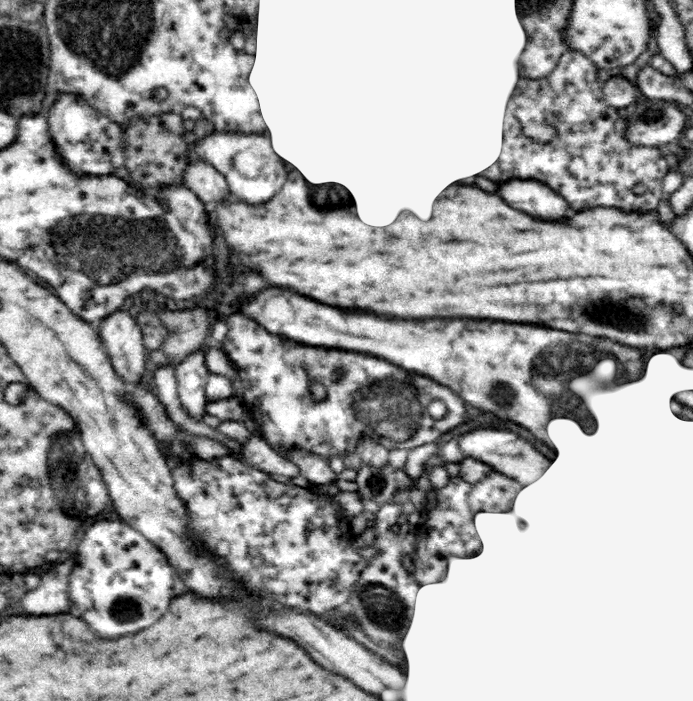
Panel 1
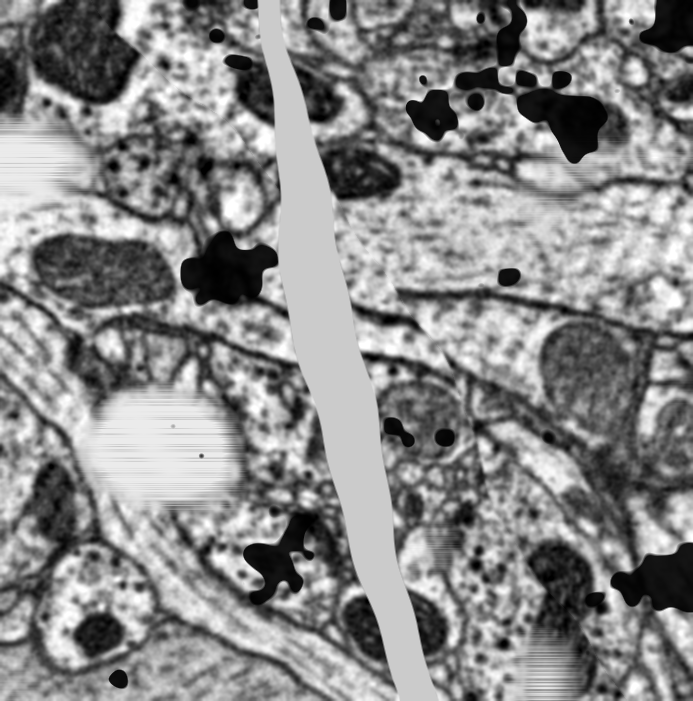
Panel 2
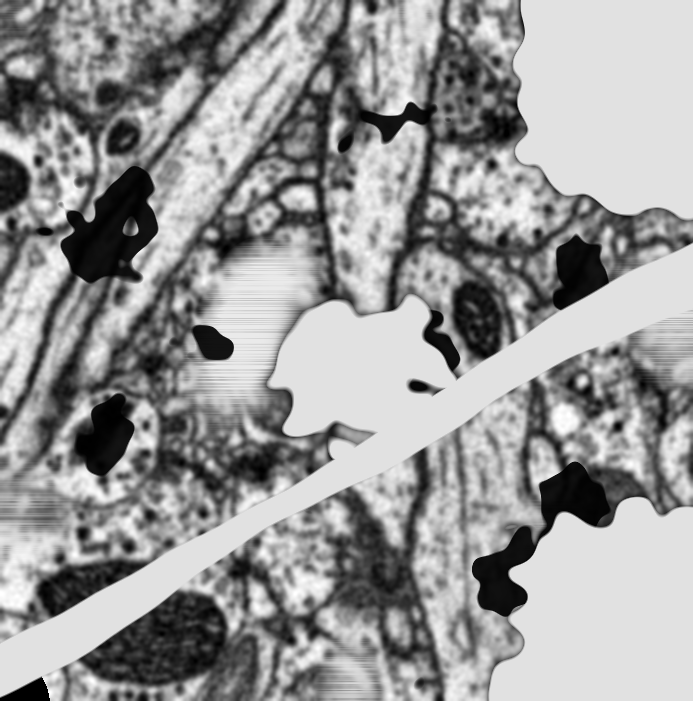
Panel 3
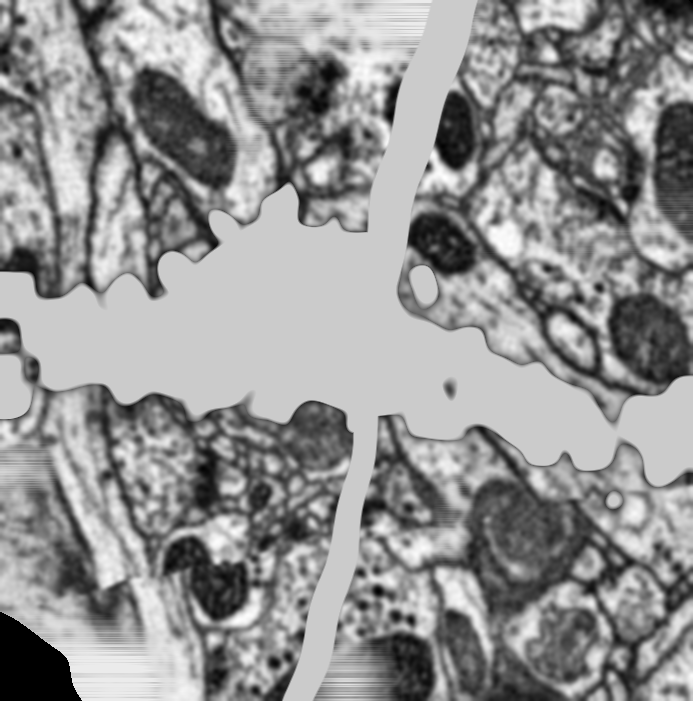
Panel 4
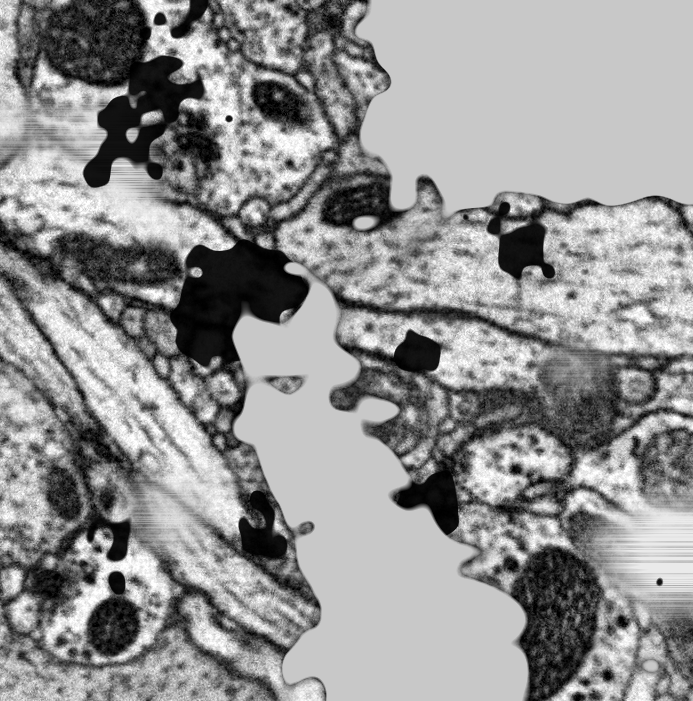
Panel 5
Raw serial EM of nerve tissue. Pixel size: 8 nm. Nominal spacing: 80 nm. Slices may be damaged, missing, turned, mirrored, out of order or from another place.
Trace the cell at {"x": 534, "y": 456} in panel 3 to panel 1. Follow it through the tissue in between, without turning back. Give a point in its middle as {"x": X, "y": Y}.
{"x": 534, "y": 199}

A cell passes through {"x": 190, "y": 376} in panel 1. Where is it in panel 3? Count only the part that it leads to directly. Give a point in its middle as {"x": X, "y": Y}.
{"x": 301, "y": 197}

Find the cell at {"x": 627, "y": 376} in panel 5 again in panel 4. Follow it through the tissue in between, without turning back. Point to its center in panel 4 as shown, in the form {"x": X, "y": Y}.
{"x": 591, "y": 565}

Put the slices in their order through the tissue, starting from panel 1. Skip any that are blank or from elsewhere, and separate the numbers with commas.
1, 2, 4, 5, 3

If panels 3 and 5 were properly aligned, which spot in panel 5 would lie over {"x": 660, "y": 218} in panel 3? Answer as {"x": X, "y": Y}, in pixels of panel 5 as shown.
{"x": 333, "y": 6}

